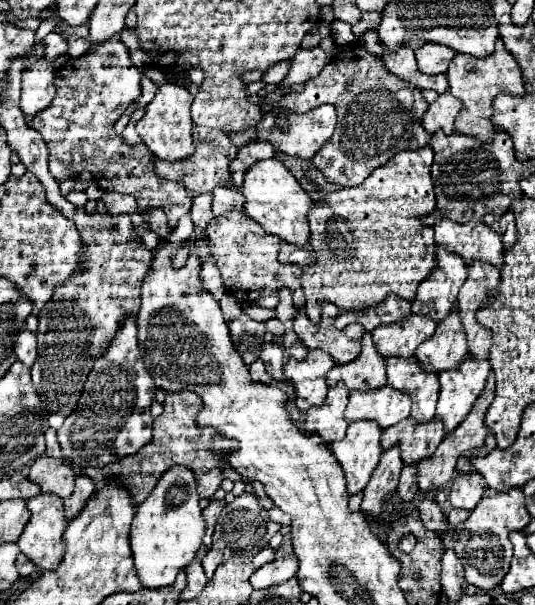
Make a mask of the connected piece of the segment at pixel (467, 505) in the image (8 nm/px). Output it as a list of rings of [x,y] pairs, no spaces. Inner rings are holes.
[[[455,475],[453,485],[449,489],[451,505],[467,511],[473,511],[475,505],[487,495],[491,495],[491,491],[483,491],[481,475]]]

